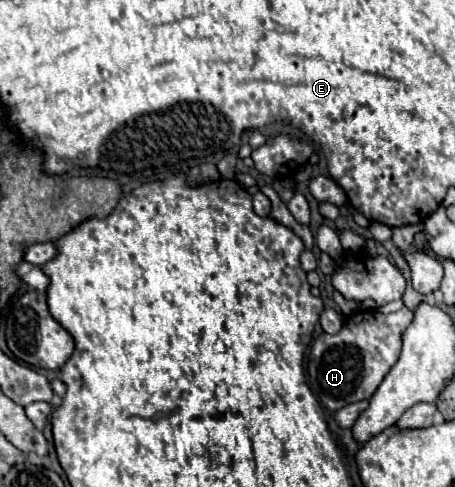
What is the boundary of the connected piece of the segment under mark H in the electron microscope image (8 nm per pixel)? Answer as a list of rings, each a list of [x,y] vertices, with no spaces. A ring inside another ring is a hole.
[[[403,306],[401,310],[397,310],[393,314],[381,314],[379,310],[361,310],[353,316],[349,316],[337,334],[333,334],[333,336],[321,334],[313,342],[309,364],[307,364],[309,386],[311,386],[313,394],[317,396],[317,400],[327,410],[333,410],[333,412],[347,404],[353,404],[359,400],[369,400],[375,394],[375,390],[379,388],[379,384],[383,382],[383,378],[387,376],[387,372],[391,370],[391,366],[397,362],[399,352],[401,352],[401,334],[411,324],[411,320],[413,320],[413,312],[407,306]]]

